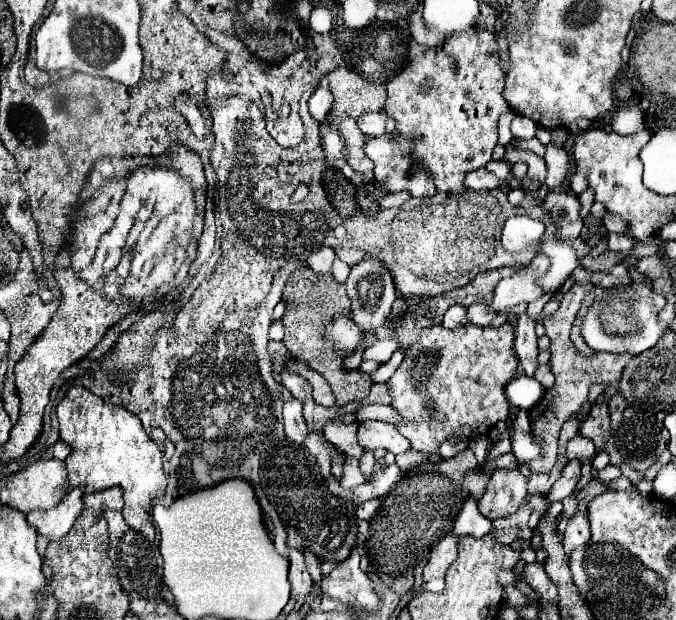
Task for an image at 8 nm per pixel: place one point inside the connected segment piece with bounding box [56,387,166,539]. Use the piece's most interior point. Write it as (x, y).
(109, 447)

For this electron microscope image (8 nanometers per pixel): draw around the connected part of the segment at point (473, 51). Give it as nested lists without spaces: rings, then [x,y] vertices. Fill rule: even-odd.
[[[470,29],[468,33],[456,33],[444,41],[442,47],[428,49],[424,55],[408,63],[388,85],[386,113],[396,121],[396,129],[414,141],[414,159],[424,167],[440,193],[462,193],[464,177],[470,171],[484,167],[492,159],[492,149],[498,143],[498,119],[510,109],[502,97],[506,73],[500,67],[498,43],[490,31]]]

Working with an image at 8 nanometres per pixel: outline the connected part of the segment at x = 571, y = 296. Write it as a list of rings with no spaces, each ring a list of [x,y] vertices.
[[[574,285],[562,299],[560,307],[556,313],[544,317],[544,327],[546,327],[546,335],[550,337],[552,345],[550,345],[550,367],[552,373],[556,377],[556,385],[552,389],[548,389],[542,397],[542,401],[530,409],[530,425],[532,425],[532,433],[536,435],[536,439],[540,441],[542,447],[542,455],[534,461],[528,463],[528,467],[532,469],[532,473],[548,473],[552,471],[554,463],[556,463],[556,449],[558,449],[558,435],[560,435],[560,427],[562,423],[572,417],[574,413],[578,413],[582,409],[582,405],[588,401],[588,391],[594,383],[608,387],[616,387],[620,383],[620,375],[622,369],[626,367],[626,363],[632,359],[630,353],[592,353],[590,357],[584,357],[582,353],[576,351],[576,347],[570,341],[570,329],[576,321],[578,309],[586,297],[586,287],[578,287]]]

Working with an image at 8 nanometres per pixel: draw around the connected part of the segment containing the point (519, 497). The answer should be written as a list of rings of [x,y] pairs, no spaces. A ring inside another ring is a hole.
[[[496,469],[488,481],[486,493],[478,501],[478,509],[488,519],[508,517],[526,501],[526,477],[520,469]]]

